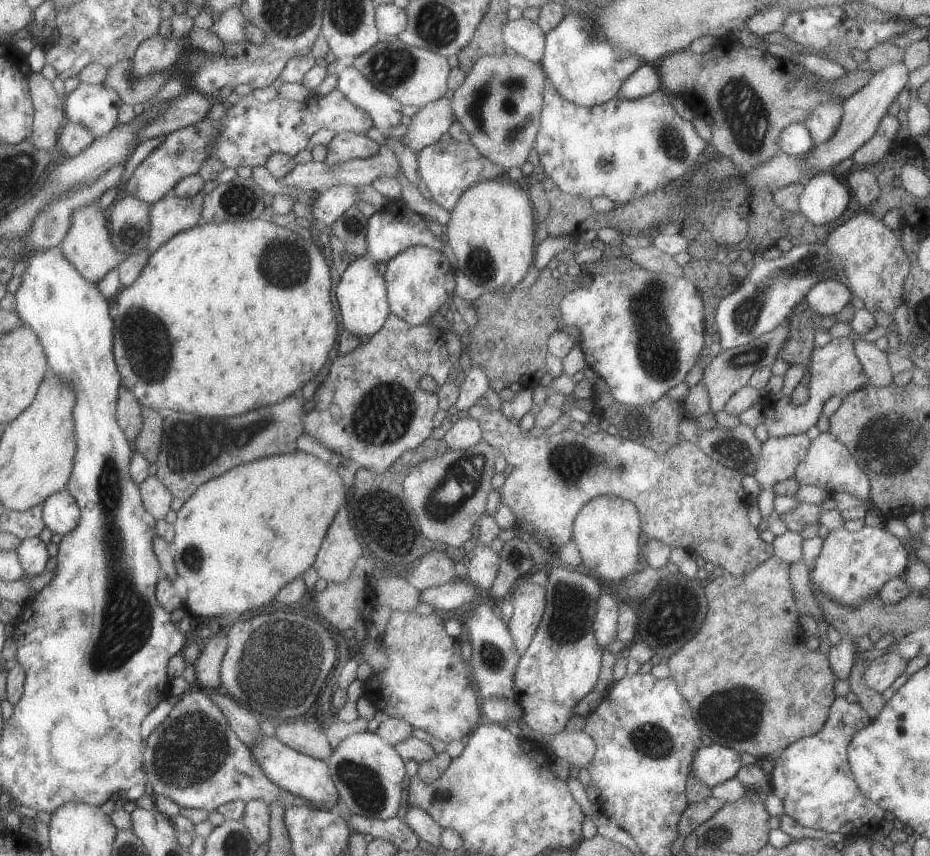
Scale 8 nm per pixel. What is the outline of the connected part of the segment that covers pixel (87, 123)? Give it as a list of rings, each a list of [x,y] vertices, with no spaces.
[[[79,83],[73,91],[63,95],[63,101],[65,119],[88,128],[94,137],[105,134],[118,124],[117,113],[122,102],[117,93],[103,83]]]

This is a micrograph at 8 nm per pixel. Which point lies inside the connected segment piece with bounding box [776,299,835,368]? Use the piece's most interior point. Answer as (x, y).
(803, 324)

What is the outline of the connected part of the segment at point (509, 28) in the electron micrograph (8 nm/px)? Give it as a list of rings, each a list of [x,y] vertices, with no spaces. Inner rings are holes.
[[[529,19],[508,20],[502,28],[503,45],[517,55],[539,63],[544,55],[544,32]]]

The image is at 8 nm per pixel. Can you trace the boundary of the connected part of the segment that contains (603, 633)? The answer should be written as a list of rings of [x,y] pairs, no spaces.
[[[601,594],[598,598],[592,627],[595,640],[602,647],[616,639],[618,603],[612,595]]]

